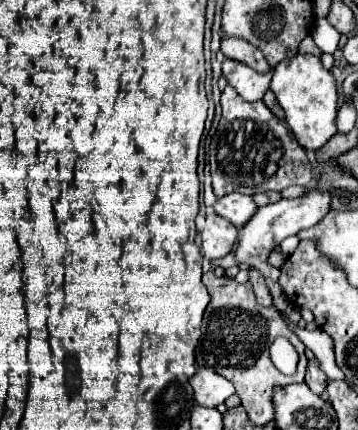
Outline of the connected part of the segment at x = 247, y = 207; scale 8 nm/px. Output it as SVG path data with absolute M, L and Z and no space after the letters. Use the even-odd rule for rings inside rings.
M230 193L222 199L218 199L212 207L220 217L228 219L234 227L244 227L250 217L254 215L254 211L258 209L254 199L250 195L242 195L242 193Z

